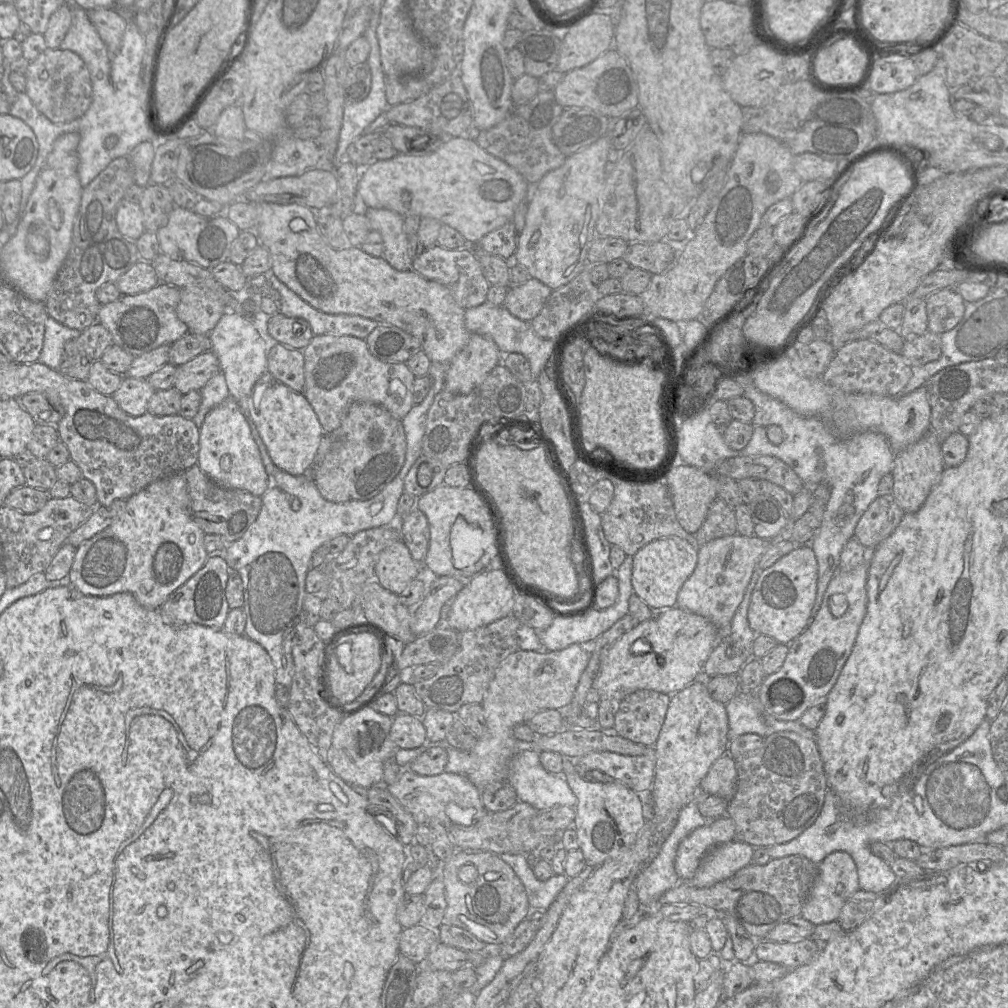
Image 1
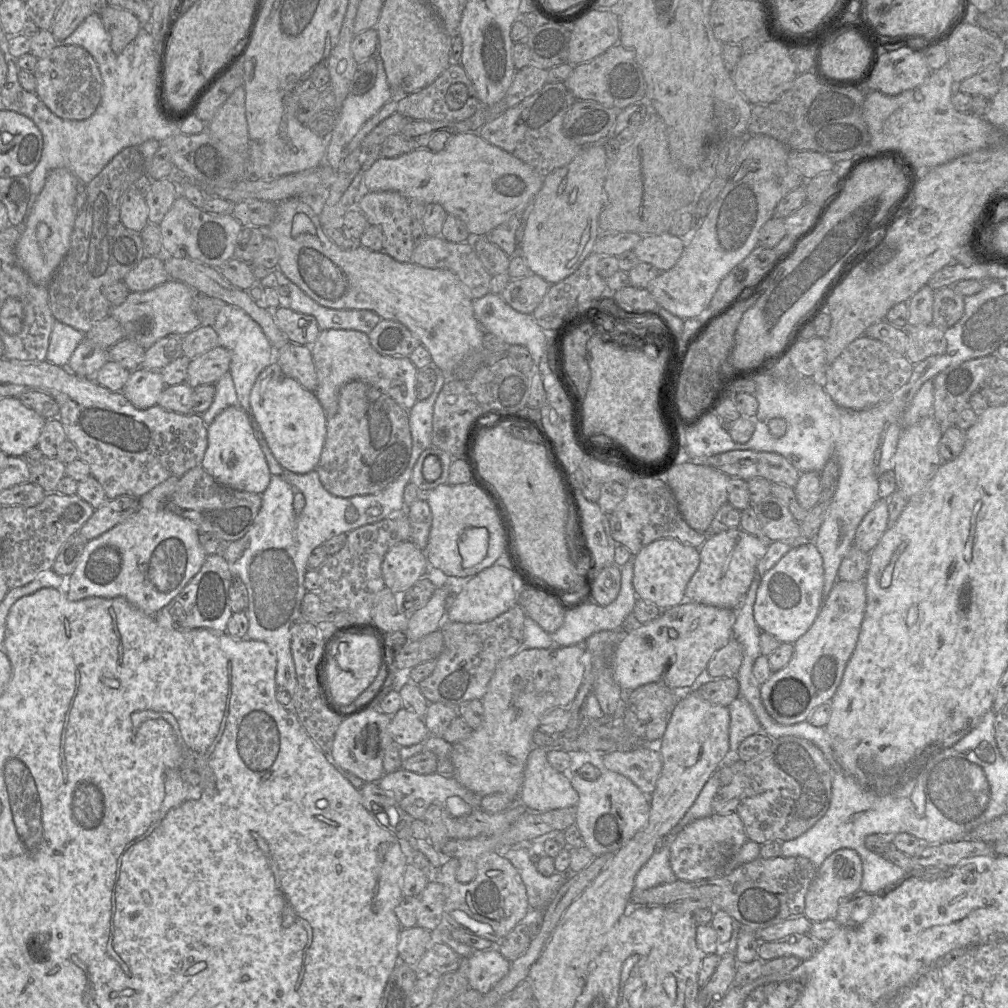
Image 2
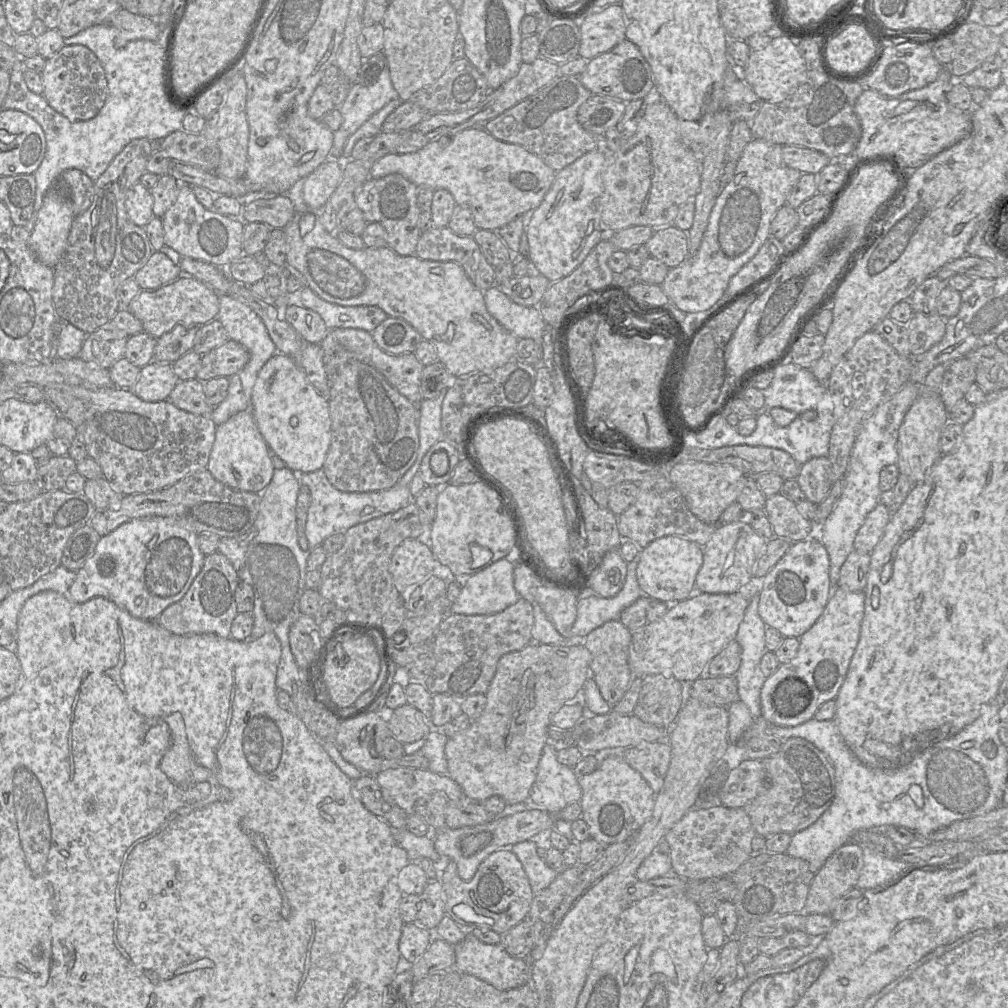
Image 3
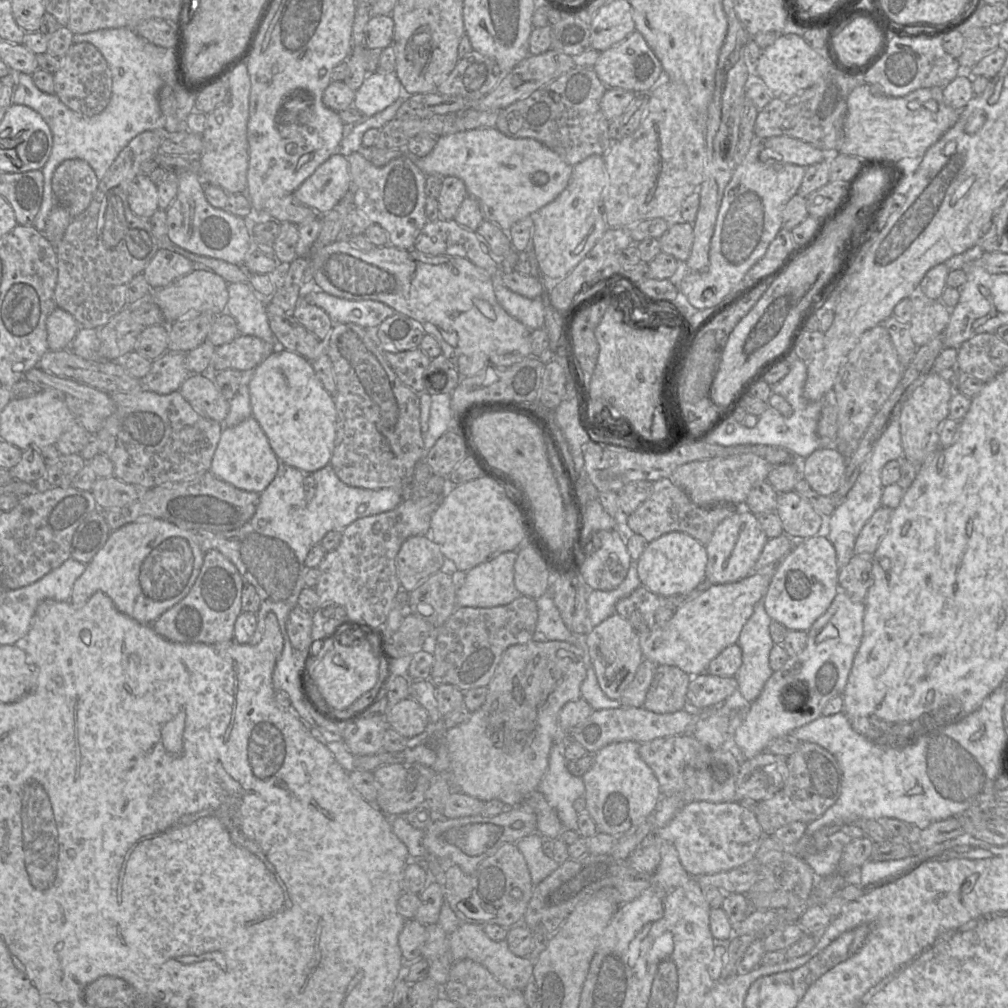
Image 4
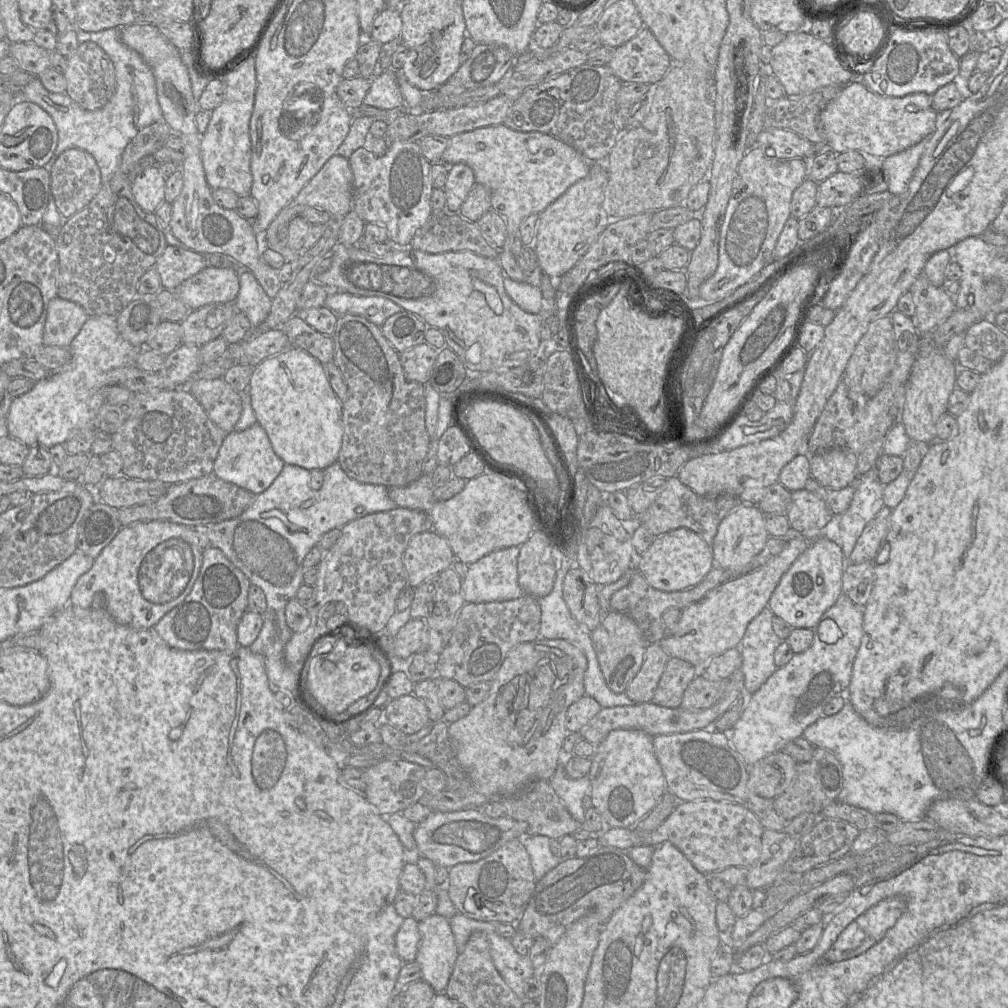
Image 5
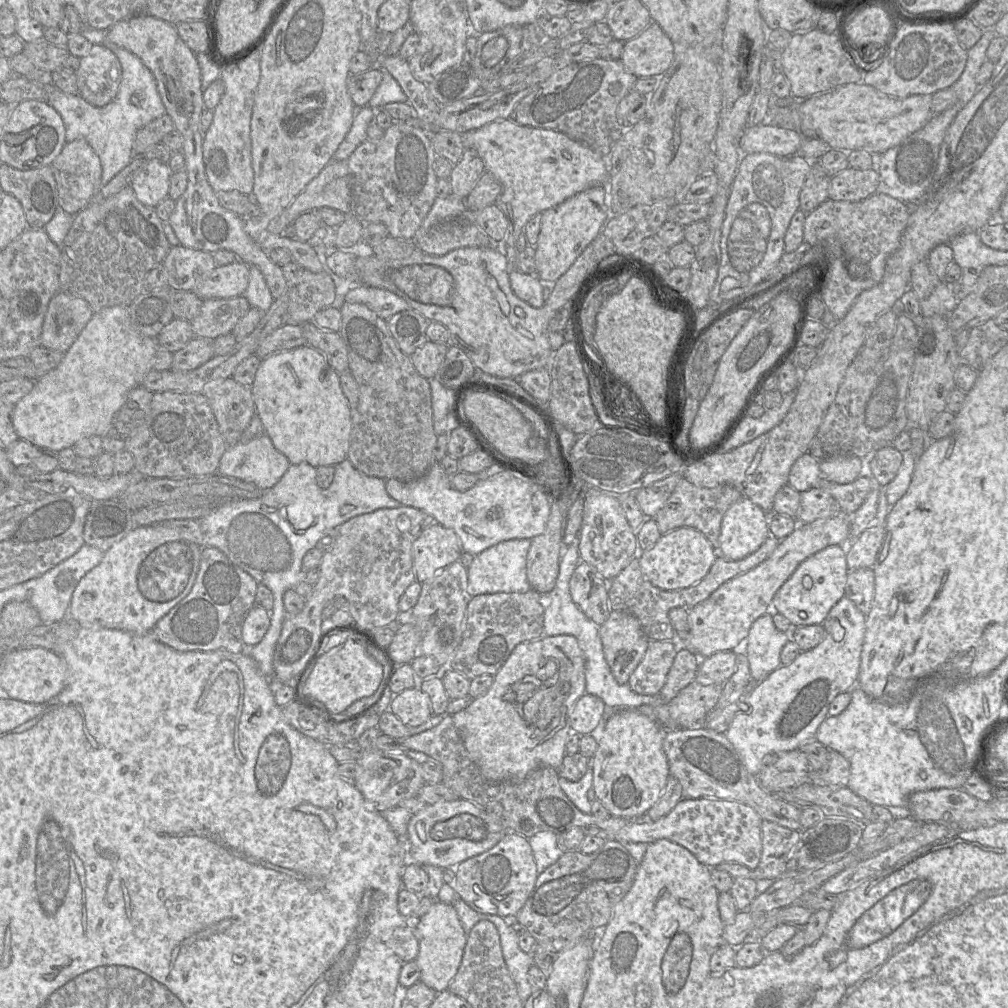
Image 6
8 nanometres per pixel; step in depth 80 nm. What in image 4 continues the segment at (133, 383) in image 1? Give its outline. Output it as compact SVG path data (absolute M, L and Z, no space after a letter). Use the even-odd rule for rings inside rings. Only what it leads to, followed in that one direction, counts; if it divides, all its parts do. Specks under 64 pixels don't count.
M167 351L152 362L149 373L140 379L141 389L161 395L178 391L190 375L186 368L186 353Z

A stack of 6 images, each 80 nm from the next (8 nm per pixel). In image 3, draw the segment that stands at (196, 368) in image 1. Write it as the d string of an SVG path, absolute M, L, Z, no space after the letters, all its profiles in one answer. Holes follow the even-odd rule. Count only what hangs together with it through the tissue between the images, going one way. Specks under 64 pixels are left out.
M229 340L202 355L201 366L196 374L196 379L206 382L212 378L238 375L249 359L249 352L243 345Z

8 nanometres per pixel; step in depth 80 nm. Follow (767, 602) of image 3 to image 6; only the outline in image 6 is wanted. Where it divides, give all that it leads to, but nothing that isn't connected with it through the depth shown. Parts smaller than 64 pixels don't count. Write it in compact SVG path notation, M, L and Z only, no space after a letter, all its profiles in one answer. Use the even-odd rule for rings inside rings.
M828 546L796 568L774 595L772 611L784 615L796 627L823 624L832 607L845 595L847 576L846 546Z

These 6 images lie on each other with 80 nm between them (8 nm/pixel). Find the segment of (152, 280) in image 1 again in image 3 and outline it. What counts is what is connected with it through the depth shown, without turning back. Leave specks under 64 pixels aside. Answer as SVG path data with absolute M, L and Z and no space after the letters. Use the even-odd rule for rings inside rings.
M155 251L133 278L141 290L155 290L174 281L181 274L180 267L166 254Z

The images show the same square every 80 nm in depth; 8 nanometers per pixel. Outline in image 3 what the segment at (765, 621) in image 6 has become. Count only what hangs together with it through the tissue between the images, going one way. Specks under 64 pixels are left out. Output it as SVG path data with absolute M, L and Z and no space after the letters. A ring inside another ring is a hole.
M755 594L745 610L735 638L741 647L741 664L736 673L738 698L748 707L755 720L761 717L760 695L767 679L760 667L761 659L767 652L767 648L766 624L758 613L759 601L760 594Z

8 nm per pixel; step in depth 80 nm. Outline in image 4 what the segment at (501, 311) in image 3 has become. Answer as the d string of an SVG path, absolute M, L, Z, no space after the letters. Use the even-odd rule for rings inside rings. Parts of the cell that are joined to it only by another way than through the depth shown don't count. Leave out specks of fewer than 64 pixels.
M501 274L493 277L494 294L499 305L513 318L533 331L544 326L544 298L529 299L508 288L501 281Z

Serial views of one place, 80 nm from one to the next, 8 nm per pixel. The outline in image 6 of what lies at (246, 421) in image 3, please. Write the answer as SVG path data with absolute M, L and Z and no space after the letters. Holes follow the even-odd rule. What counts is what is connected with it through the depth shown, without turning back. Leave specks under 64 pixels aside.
M265 433L247 443L239 441L228 446L217 473L269 490L279 482L289 466L288 458L274 447Z

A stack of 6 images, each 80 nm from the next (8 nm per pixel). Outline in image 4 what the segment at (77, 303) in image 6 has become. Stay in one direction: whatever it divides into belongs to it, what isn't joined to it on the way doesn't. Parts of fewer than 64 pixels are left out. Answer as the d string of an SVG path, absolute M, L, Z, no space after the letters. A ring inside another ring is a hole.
M56 307L46 320L46 329L48 348L57 351L69 348L80 325L70 313Z

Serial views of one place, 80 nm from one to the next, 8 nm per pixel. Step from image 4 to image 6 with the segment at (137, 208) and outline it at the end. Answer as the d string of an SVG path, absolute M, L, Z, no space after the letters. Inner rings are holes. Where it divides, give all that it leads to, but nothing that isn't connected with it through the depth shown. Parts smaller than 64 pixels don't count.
M150 159L134 173L130 186L143 205L156 208L169 196L171 175L167 163Z

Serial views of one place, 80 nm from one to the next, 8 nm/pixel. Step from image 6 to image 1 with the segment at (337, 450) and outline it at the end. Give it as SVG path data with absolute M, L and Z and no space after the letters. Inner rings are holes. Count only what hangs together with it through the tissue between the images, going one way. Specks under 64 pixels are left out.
M265 372L254 385L248 402L250 416L277 468L293 476L304 475L311 467L324 435L319 419L303 392L296 392Z

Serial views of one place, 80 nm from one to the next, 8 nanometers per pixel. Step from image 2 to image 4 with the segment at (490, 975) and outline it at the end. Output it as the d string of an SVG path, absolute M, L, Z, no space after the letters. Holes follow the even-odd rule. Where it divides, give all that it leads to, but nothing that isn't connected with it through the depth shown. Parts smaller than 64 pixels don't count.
M462 922L459 927L449 934L450 948L453 964L463 959L471 959L483 965L508 989L524 990L525 986L533 979L534 964L528 957L516 956L509 949L506 939L494 941L484 932L483 926L475 923Z

